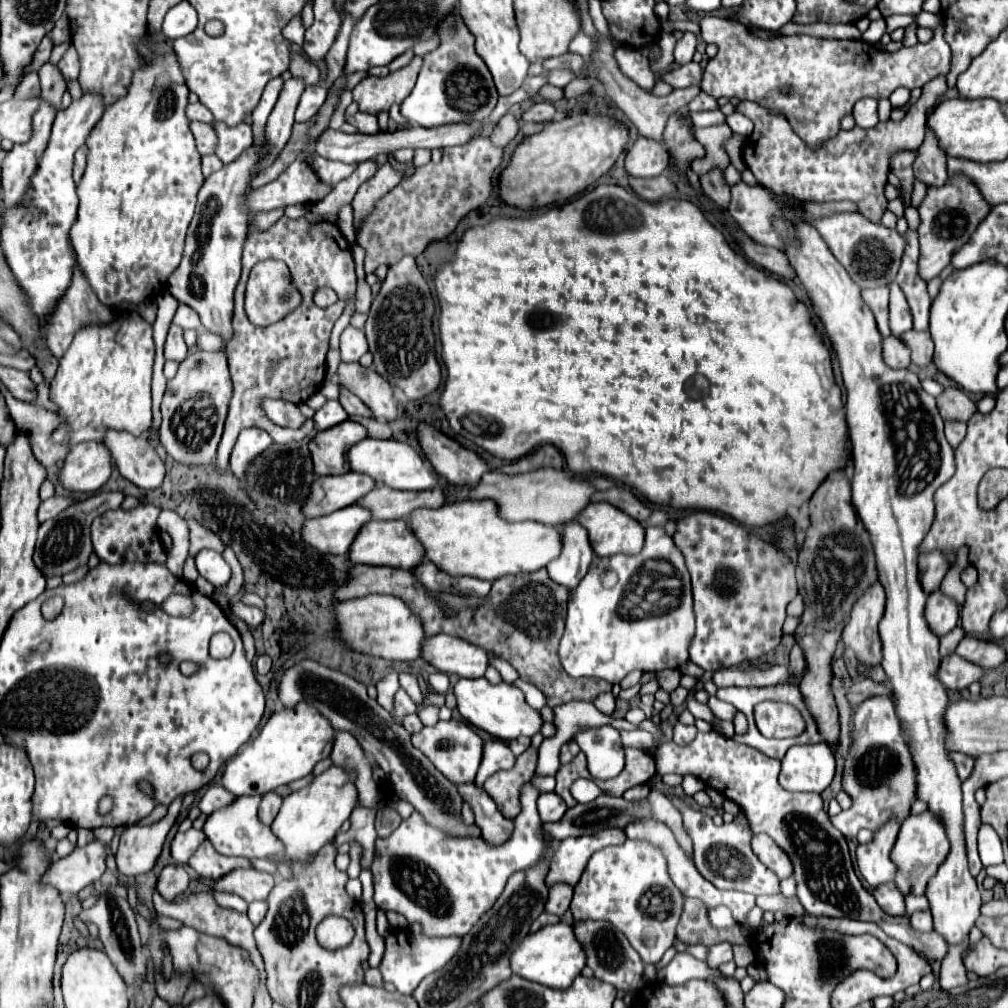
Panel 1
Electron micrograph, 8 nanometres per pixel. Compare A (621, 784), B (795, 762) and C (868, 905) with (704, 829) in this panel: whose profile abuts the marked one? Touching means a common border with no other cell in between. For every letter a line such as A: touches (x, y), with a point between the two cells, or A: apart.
A: apart
B: apart
C: touches (748, 820)

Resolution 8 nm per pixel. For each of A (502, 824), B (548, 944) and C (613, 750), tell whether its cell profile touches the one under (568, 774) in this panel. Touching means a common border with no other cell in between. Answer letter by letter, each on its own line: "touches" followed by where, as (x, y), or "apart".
A: apart
B: apart
C: touches (586, 763)

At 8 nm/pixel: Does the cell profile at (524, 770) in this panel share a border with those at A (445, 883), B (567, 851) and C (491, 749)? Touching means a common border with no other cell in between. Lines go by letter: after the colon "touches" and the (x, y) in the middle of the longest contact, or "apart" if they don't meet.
A: touches (520, 797)
B: apart
C: touches (498, 771)

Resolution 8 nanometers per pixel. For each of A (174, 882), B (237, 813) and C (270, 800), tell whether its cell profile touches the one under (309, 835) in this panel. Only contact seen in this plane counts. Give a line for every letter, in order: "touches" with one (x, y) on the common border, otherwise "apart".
A: apart
B: touches (280, 840)
C: touches (278, 811)

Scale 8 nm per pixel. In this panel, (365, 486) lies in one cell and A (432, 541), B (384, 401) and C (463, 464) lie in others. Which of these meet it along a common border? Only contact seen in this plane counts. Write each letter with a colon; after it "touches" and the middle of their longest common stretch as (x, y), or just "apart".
A: apart
B: apart
C: apart

